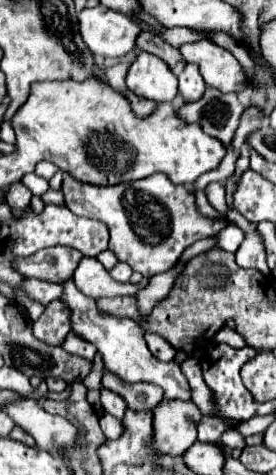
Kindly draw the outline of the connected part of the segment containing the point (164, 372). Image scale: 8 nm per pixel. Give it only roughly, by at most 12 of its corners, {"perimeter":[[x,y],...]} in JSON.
{"perimeter":[[63,282],[71,330],[127,382],[191,400],[177,362],[157,360],[133,318],[105,314]]}

